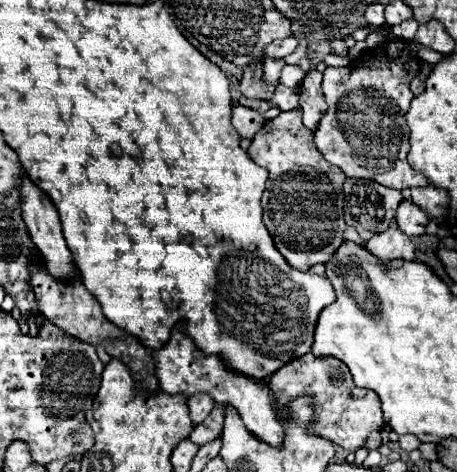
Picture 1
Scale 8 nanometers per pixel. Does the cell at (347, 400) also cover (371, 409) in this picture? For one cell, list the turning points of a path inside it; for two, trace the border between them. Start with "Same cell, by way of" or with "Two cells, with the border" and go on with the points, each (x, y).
Same cell, by way of (359, 404)

